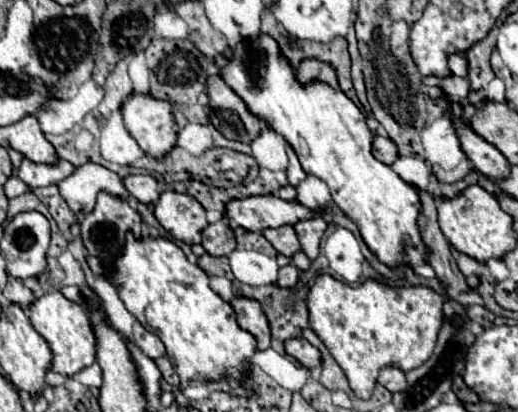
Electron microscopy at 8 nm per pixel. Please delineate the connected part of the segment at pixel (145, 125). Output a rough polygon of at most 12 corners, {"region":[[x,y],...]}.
{"region":[[130,95],[122,107],[128,133],[146,155],[176,147],[170,103]]}

